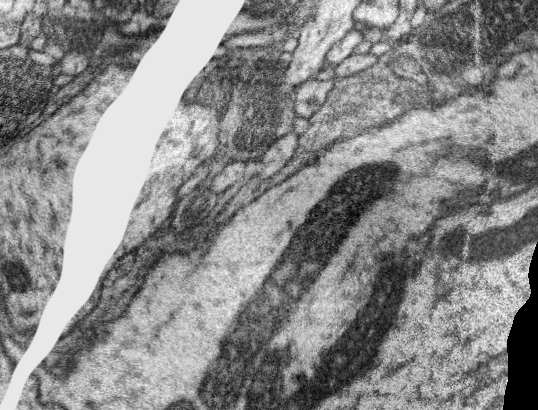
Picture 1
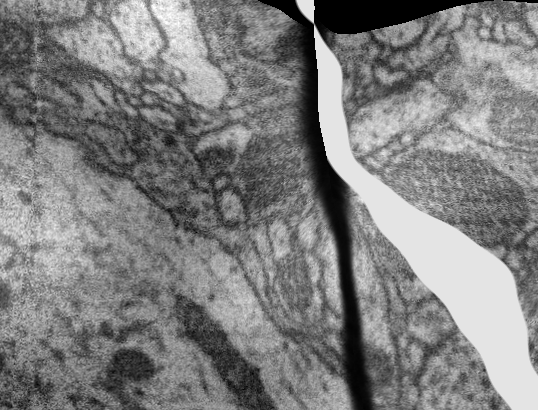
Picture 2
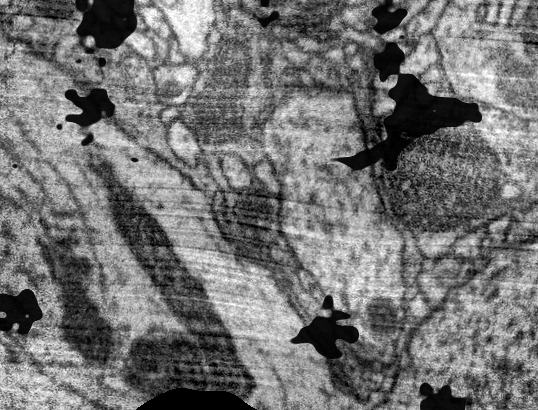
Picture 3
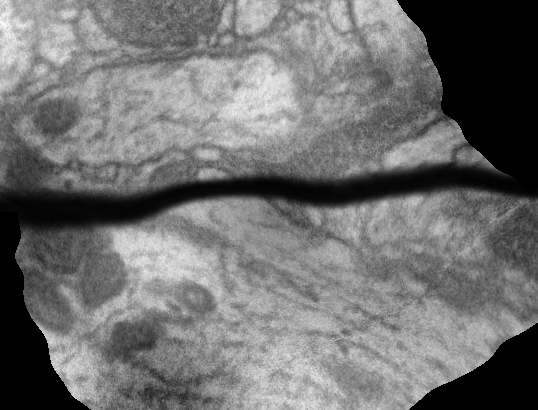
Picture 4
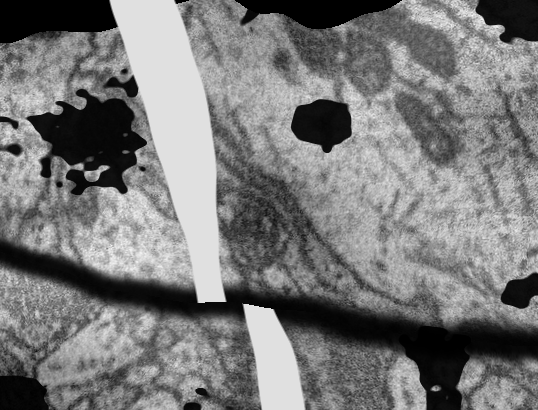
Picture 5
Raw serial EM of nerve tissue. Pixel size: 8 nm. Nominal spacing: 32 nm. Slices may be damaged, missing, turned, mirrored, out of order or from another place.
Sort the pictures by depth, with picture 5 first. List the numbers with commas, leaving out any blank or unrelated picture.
5, 4, 2, 3, 1

